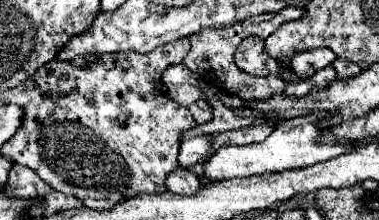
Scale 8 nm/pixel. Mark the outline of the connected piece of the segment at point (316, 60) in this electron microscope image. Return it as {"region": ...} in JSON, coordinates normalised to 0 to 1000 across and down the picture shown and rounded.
{"region":[[[839,223],[839,232],[797,232],[797,250],[776,250],[770,259],[770,323],[792,350],[823,350],[839,314],[855,314],[865,295],[876,295],[887,268],[881,232],[871,223]]]}

